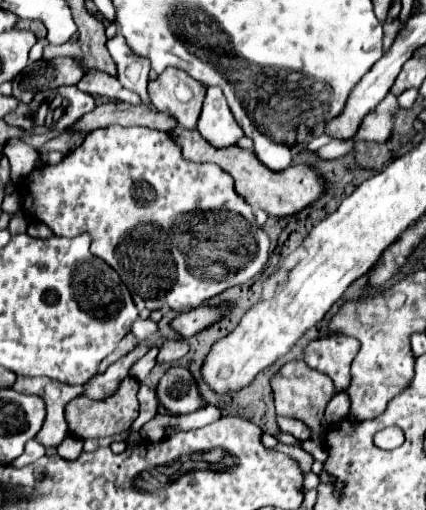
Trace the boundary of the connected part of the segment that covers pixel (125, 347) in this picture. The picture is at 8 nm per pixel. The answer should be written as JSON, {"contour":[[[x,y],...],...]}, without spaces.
{"contour":[[[127,335],[119,345],[117,345],[117,349],[109,355],[109,357],[105,357],[105,361],[99,365],[99,373],[103,373],[111,363],[115,363],[119,357],[123,357],[123,355],[127,355],[133,347],[135,347],[135,343],[137,343],[137,339],[133,337],[133,335]]]}

